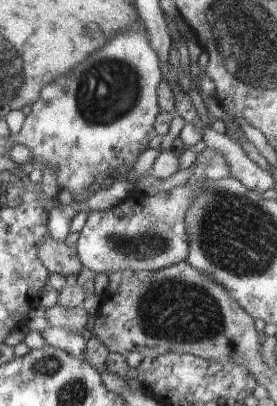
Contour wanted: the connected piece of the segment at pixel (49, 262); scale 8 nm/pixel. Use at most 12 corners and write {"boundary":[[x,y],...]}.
{"boundary":[[52,237],[39,242],[38,257],[48,272],[64,277],[84,268],[75,246]]}

